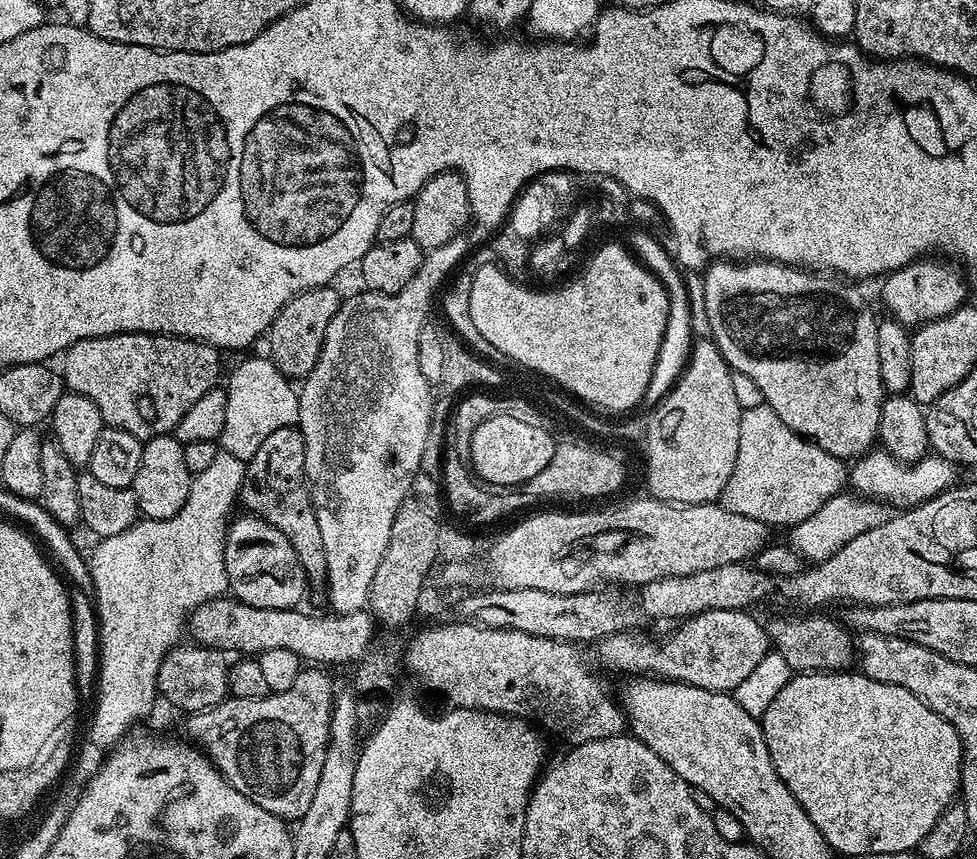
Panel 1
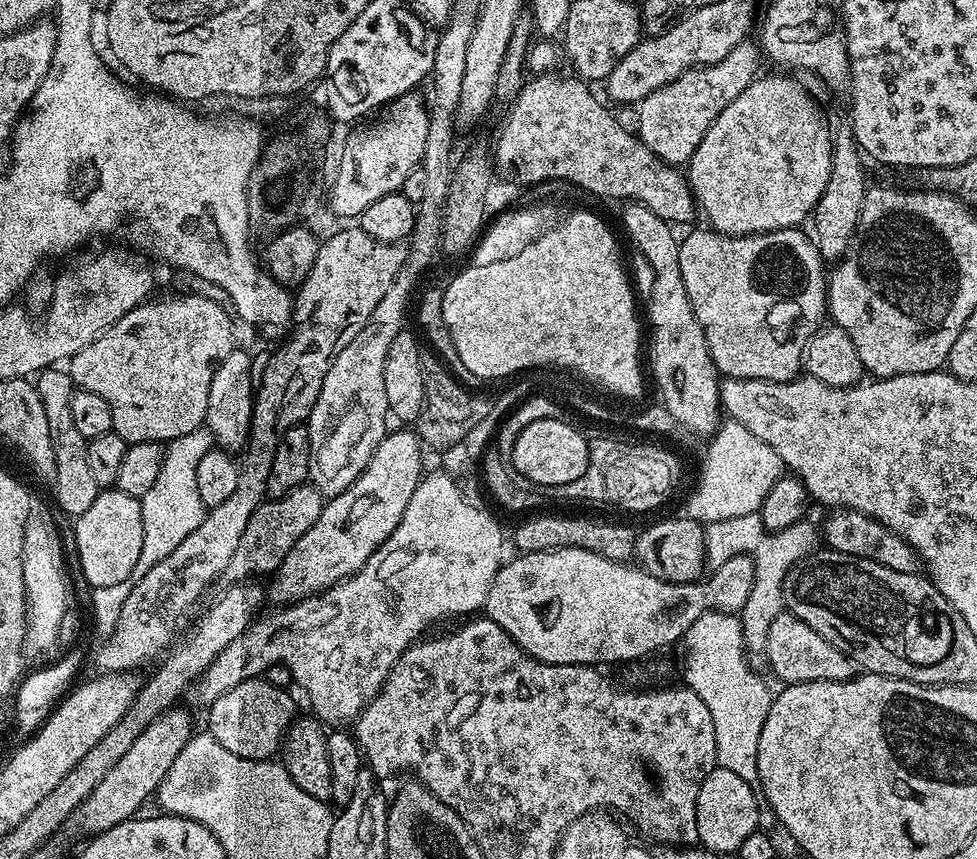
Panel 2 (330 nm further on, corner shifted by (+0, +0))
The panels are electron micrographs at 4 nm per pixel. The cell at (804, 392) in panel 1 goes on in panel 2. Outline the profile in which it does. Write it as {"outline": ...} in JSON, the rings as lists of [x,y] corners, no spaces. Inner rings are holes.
{"outline":[[[701,226],[697,232],[680,240],[678,250],[678,266],[682,270],[682,282],[686,282],[686,294],[690,294],[690,306],[694,310],[694,318],[698,318],[698,326],[702,326],[702,334],[706,338],[706,346],[710,350],[710,358],[714,362],[721,377],[733,380],[769,380],[770,382],[786,382],[797,379],[801,375],[804,362],[804,347],[808,340],[825,323],[828,311],[828,276],[826,261],[817,250],[813,237],[800,228],[783,228],[773,232],[755,232],[752,236],[724,236]]]}

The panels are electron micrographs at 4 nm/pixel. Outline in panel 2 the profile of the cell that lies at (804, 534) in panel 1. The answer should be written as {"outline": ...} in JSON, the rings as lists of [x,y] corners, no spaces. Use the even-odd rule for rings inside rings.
{"outline":[[[805,518],[794,522],[794,526],[786,526],[786,530],[777,532],[759,532],[754,534],[751,555],[754,562],[754,584],[747,599],[745,608],[739,612],[740,625],[742,626],[742,639],[744,647],[749,653],[755,654],[750,663],[753,668],[760,670],[765,667],[766,661],[762,654],[766,650],[766,637],[770,631],[770,622],[778,618],[778,614],[784,608],[784,579],[789,570],[800,560],[811,556],[817,551],[822,536],[810,522]]]}

